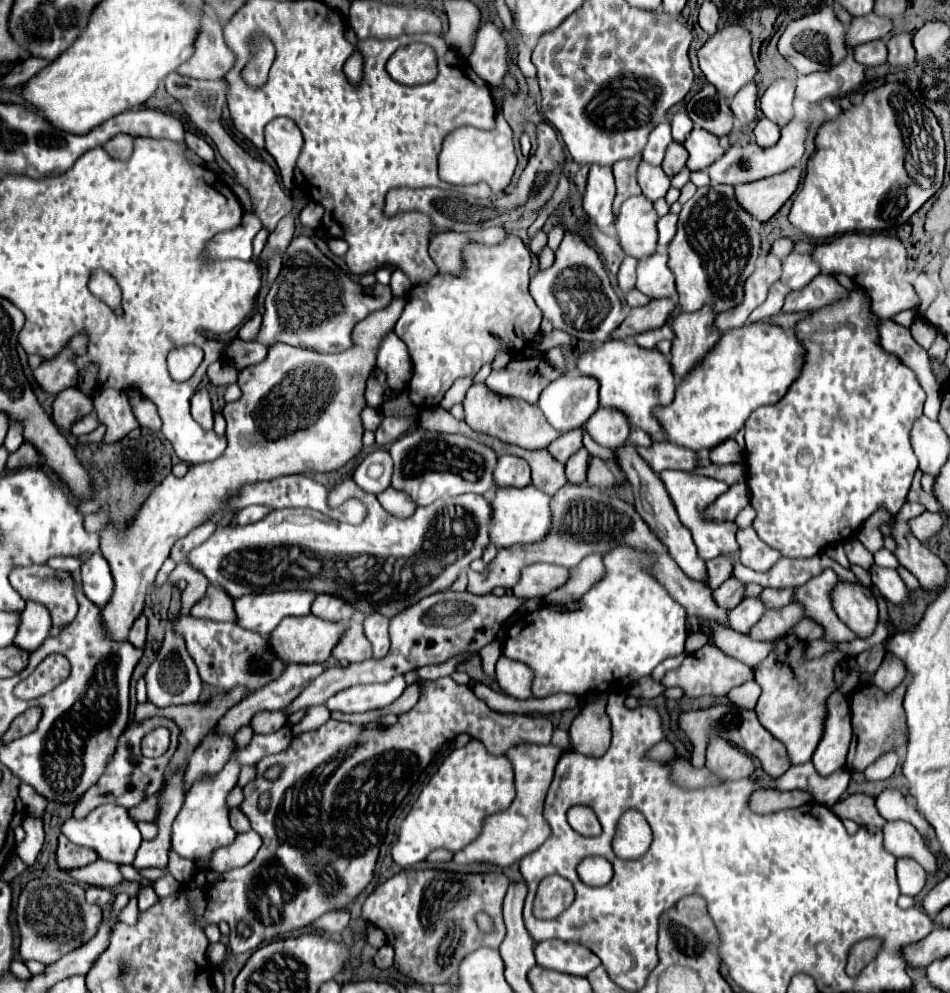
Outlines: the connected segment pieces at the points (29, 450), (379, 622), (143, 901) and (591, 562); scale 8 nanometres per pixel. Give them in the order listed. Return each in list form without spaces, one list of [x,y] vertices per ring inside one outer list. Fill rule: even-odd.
[[[25,441],[15,453],[9,455],[7,469],[13,469],[13,467],[33,467],[33,465],[39,465],[39,463],[41,463],[41,453],[31,443]]]
[[[371,613],[365,617],[363,627],[365,627],[365,637],[373,645],[373,657],[383,659],[389,653],[389,633],[387,633],[389,619],[381,613]]]
[[[141,887],[141,891],[139,891],[139,911],[147,911],[149,907],[153,907],[155,903],[158,901],[158,896],[156,895],[153,887]]]
[[[587,555],[575,569],[569,569],[567,583],[551,591],[545,597],[545,603],[565,605],[579,599],[579,595],[583,595],[583,591],[587,591],[587,587],[599,579],[599,575],[603,575],[603,561],[597,555]]]

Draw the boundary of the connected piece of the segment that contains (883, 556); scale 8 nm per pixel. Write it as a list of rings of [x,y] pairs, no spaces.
[[[881,549],[875,553],[875,565],[879,567],[889,567],[889,569],[897,569],[899,567],[899,561],[895,559],[895,555],[887,549]]]

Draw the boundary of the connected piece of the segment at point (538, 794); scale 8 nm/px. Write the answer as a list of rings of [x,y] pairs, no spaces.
[[[521,741],[507,749],[505,757],[511,761],[515,775],[517,775],[515,777],[517,797],[511,803],[511,809],[503,811],[501,815],[491,815],[491,819],[487,819],[487,823],[483,825],[483,831],[475,843],[467,845],[463,851],[457,851],[453,855],[455,863],[463,863],[463,865],[491,863],[491,865],[507,867],[507,865],[519,861],[523,855],[531,853],[535,847],[539,847],[547,839],[547,823],[543,823],[541,811],[543,811],[547,791],[553,780],[553,771],[555,771],[555,765],[557,765],[561,753],[563,753],[563,749],[553,743],[539,745],[539,743]]]

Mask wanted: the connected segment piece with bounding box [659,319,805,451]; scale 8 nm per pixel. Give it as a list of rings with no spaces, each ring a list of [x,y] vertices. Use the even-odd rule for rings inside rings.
[[[763,319],[745,325],[741,329],[729,331],[711,349],[711,355],[707,355],[703,367],[699,367],[699,371],[695,371],[691,379],[683,379],[683,383],[679,383],[673,403],[659,409],[659,419],[663,423],[663,429],[667,431],[669,441],[675,441],[677,445],[683,445],[691,451],[703,451],[703,449],[713,449],[715,445],[735,437],[735,433],[743,429],[745,421],[757,407],[773,405],[787,393],[789,385],[799,377],[803,369],[803,359],[805,359],[805,347],[797,339],[797,335],[787,333],[771,319]]]

